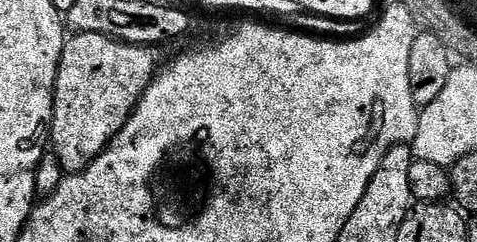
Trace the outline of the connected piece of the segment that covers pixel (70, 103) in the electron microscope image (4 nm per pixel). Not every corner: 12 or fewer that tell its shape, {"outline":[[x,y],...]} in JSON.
{"outline":[[64,42],[49,143],[83,170],[127,124],[154,50]]}

